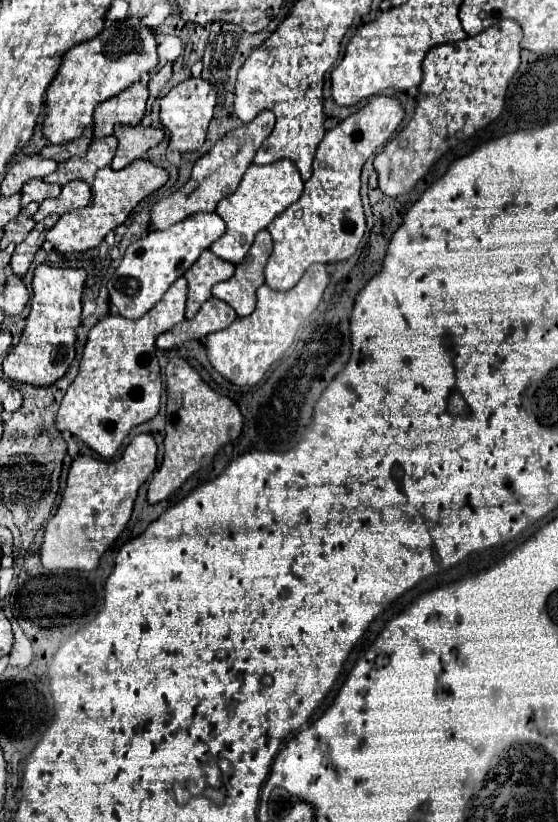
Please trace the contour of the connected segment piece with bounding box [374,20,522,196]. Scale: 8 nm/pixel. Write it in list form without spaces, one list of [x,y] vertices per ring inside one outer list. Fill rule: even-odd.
[[[504,20],[502,26],[492,26],[454,44],[434,46],[426,54],[416,114],[374,158],[382,194],[398,196],[412,190],[440,156],[502,114],[508,82],[520,66],[520,40],[522,28],[514,20]]]

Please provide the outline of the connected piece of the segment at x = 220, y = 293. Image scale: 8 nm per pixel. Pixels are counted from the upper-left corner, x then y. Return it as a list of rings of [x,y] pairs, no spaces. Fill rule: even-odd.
[[[268,230],[256,234],[246,258],[236,266],[232,278],[212,286],[212,296],[230,304],[238,316],[250,316],[256,306],[256,290],[264,284],[264,266],[272,252]]]

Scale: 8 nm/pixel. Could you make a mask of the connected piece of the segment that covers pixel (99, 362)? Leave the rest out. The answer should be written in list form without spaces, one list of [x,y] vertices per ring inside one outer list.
[[[178,278],[162,300],[156,302],[142,318],[124,320],[122,316],[106,316],[90,330],[84,356],[80,360],[80,372],[62,398],[56,416],[56,430],[68,430],[102,458],[110,458],[134,426],[158,414],[162,380],[154,354],[156,336],[184,320],[186,292],[186,280]]]

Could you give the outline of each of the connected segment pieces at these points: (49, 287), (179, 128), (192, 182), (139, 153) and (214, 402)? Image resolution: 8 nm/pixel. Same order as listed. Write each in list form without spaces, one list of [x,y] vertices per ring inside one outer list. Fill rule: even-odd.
[[[40,264],[36,268],[32,282],[34,296],[30,304],[30,314],[26,318],[26,328],[22,332],[20,344],[10,350],[2,364],[6,378],[32,386],[50,386],[64,376],[76,354],[74,332],[80,326],[84,280],[86,270],[52,268],[46,264]]]
[[[186,78],[160,100],[160,122],[170,130],[170,150],[192,152],[204,144],[208,124],[216,106],[216,90],[204,78]]]
[[[262,110],[252,122],[236,128],[236,130],[230,130],[228,134],[224,134],[208,154],[204,154],[202,158],[196,160],[194,168],[192,168],[192,176],[190,180],[180,188],[176,190],[172,196],[160,200],[158,204],[154,204],[154,208],[150,210],[150,216],[152,216],[152,226],[156,230],[164,230],[164,228],[170,228],[172,224],[184,220],[186,216],[190,214],[196,214],[196,212],[214,212],[218,202],[226,196],[230,196],[246,168],[252,164],[254,160],[254,154],[256,150],[262,146],[262,142],[270,136],[270,132],[274,130],[274,112],[268,112],[268,110]]]
[[[116,124],[114,136],[118,138],[118,150],[116,150],[116,156],[110,166],[114,170],[122,170],[130,162],[144,158],[152,146],[160,144],[164,138],[164,132],[156,130],[156,128],[144,128],[142,124],[138,124],[138,126]]]
[[[172,358],[166,366],[166,438],[164,438],[164,460],[154,472],[148,486],[148,502],[156,504],[178,490],[190,474],[212,464],[214,454],[220,446],[236,440],[242,432],[244,420],[238,406],[218,392],[214,392],[200,374],[182,358]]]

